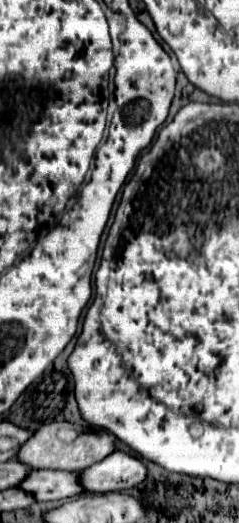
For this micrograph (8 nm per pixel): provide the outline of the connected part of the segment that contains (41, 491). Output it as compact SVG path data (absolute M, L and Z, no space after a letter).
M31 471L17 487L33 495L35 501L55 501L83 493L77 477L79 473L69 471Z

